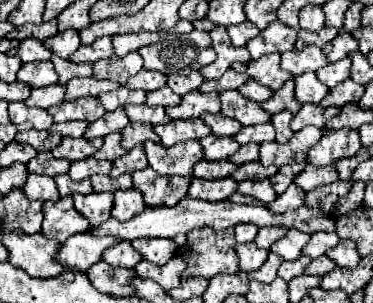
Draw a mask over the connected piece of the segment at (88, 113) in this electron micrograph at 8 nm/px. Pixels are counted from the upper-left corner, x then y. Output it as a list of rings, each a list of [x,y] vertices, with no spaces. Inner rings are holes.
[[[83,97],[75,101],[65,101],[59,106],[47,109],[47,111],[53,115],[55,123],[63,123],[73,119],[91,123],[91,121],[97,121],[99,117],[105,115],[105,109],[97,97]]]

